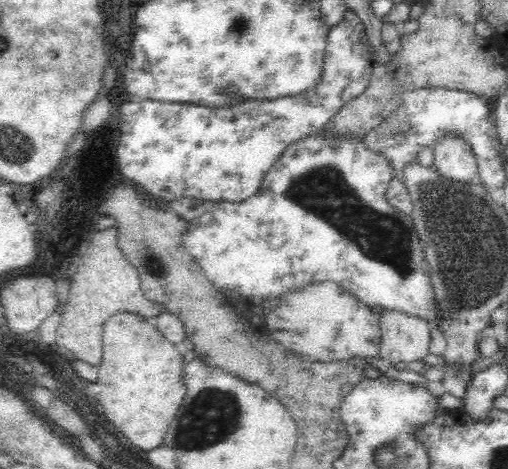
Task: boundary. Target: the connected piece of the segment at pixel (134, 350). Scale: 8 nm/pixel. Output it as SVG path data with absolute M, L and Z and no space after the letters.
M121 312L111 316L103 326L103 364L99 366L99 404L103 406L103 414L141 450L153 450L155 446L163 444L165 432L173 422L183 398L185 398L185 384L183 384L183 348L171 344L151 320L139 318L131 312Z

